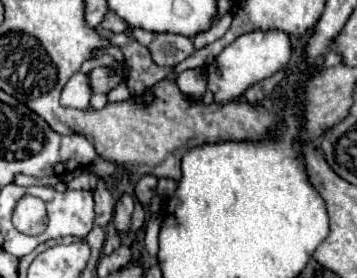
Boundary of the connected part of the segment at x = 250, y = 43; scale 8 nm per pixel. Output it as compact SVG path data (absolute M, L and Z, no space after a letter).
M253 30L241 34L235 42L223 48L223 52L205 68L207 72L207 90L213 92L217 104L229 104L237 100L247 88L269 78L281 70L291 58L291 42L283 30Z

